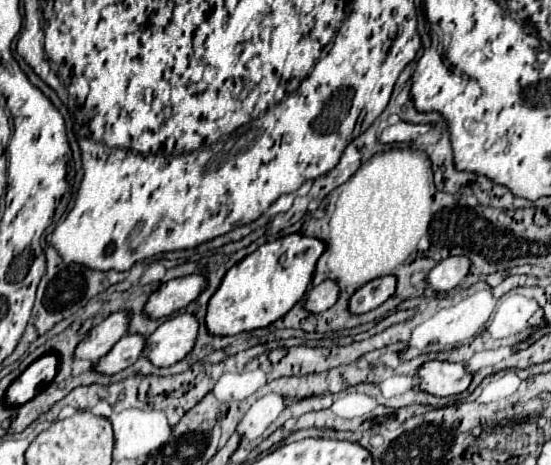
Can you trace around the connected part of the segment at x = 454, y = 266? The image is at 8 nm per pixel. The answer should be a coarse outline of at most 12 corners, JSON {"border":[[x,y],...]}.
{"border":[[448,257],[428,273],[432,289],[458,287],[470,271],[468,257]]}

